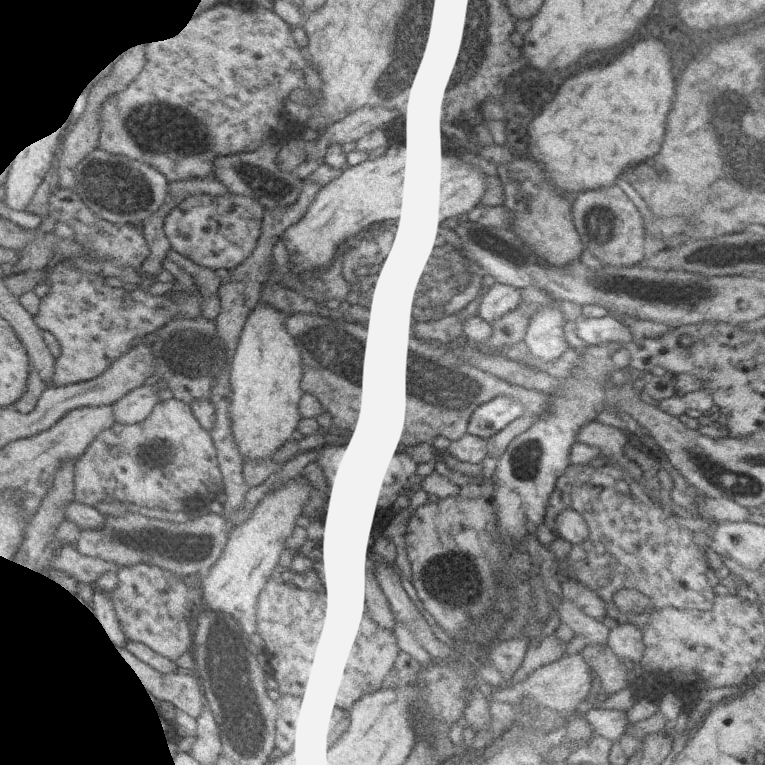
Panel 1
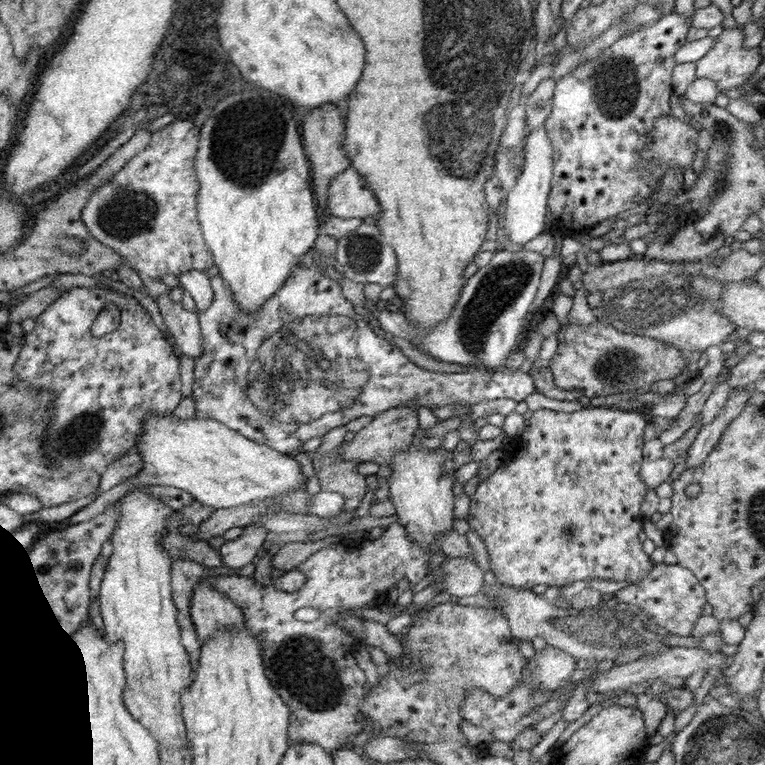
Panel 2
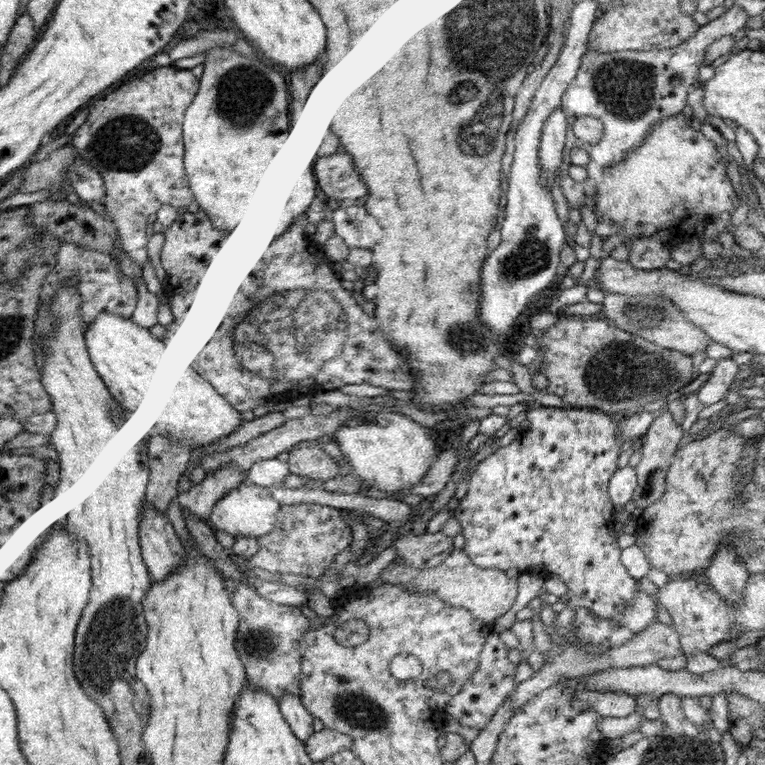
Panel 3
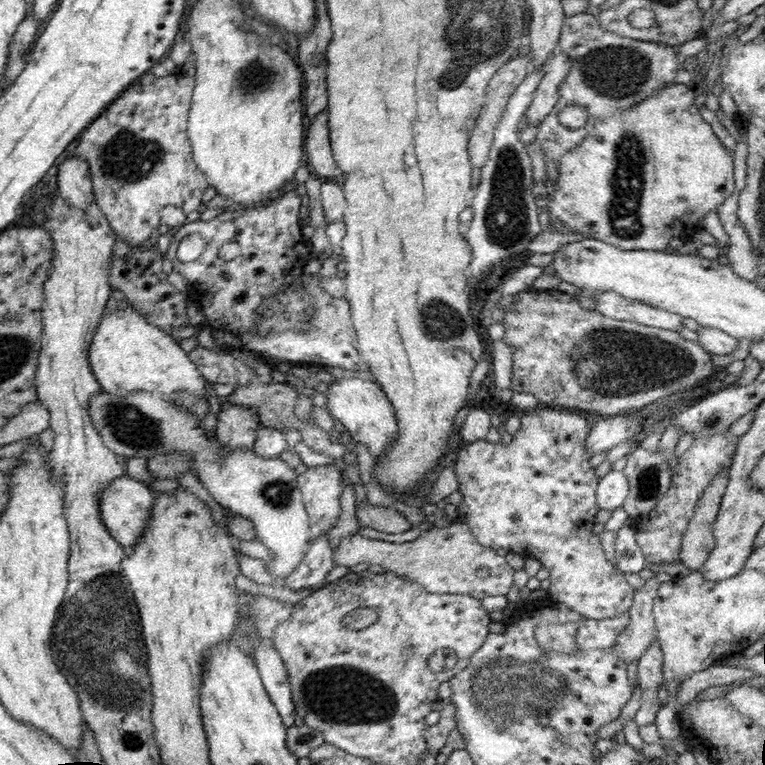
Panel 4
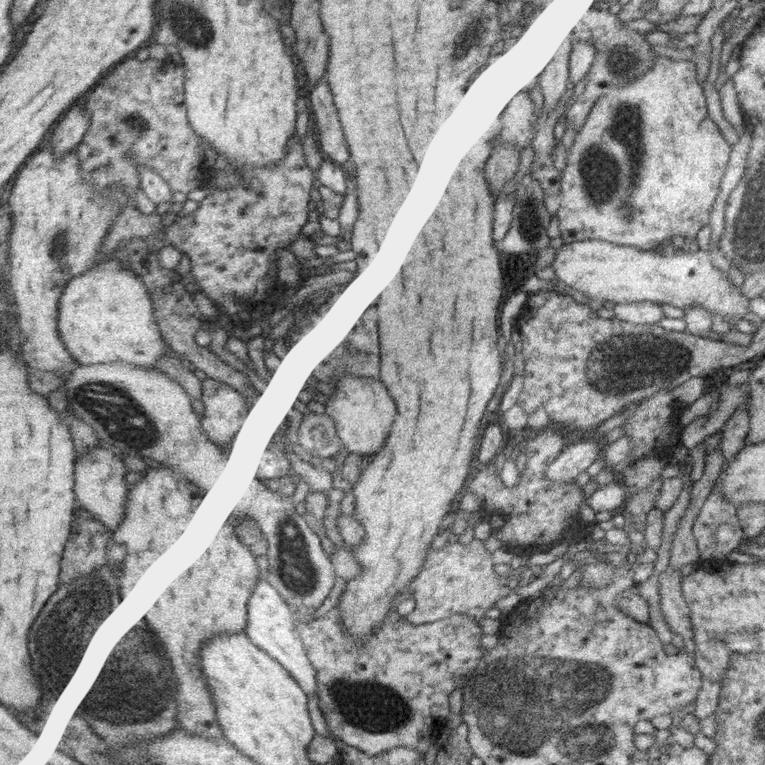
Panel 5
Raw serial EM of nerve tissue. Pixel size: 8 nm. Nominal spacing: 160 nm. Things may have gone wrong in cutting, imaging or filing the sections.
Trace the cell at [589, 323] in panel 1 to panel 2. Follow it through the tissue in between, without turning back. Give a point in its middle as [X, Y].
[528, 202]

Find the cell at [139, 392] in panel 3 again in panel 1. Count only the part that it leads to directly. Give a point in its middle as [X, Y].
[266, 369]

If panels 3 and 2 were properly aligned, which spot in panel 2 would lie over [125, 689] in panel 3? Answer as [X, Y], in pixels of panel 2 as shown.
[167, 722]

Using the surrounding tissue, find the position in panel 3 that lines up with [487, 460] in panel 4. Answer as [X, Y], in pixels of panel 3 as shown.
[502, 466]

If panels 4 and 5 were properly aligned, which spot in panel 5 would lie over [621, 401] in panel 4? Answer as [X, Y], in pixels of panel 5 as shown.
[623, 403]

